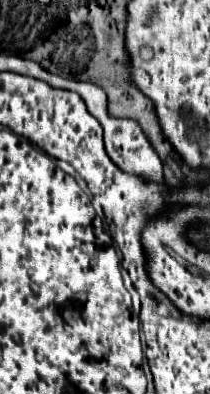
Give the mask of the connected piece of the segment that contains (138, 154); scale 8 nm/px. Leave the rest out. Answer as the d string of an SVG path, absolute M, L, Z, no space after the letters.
M107 117L101 127L105 131L105 151L115 165L123 171L163 181L163 163L137 121Z

